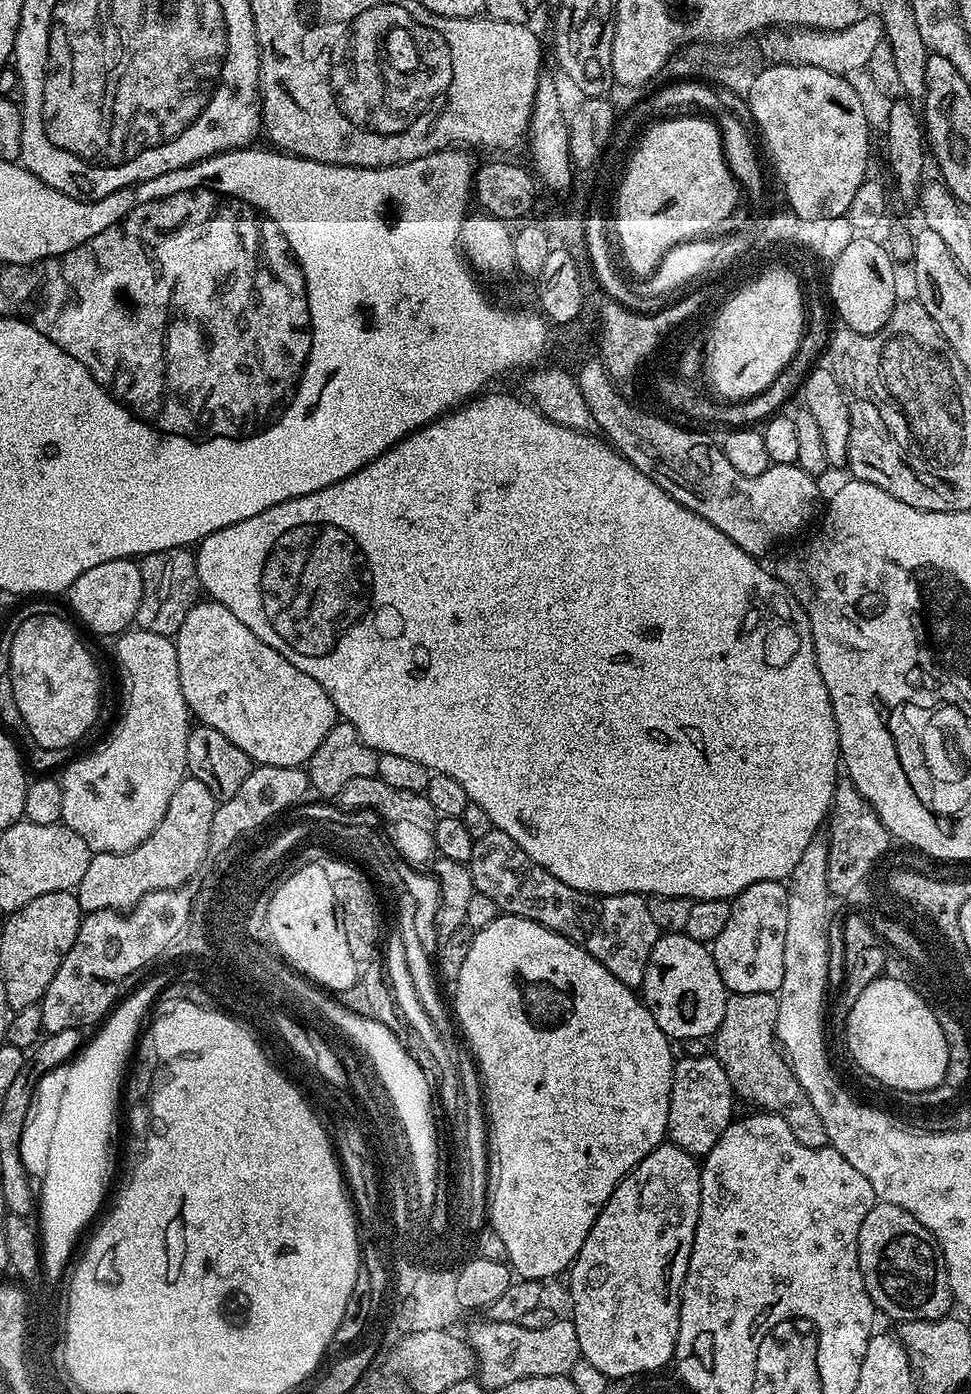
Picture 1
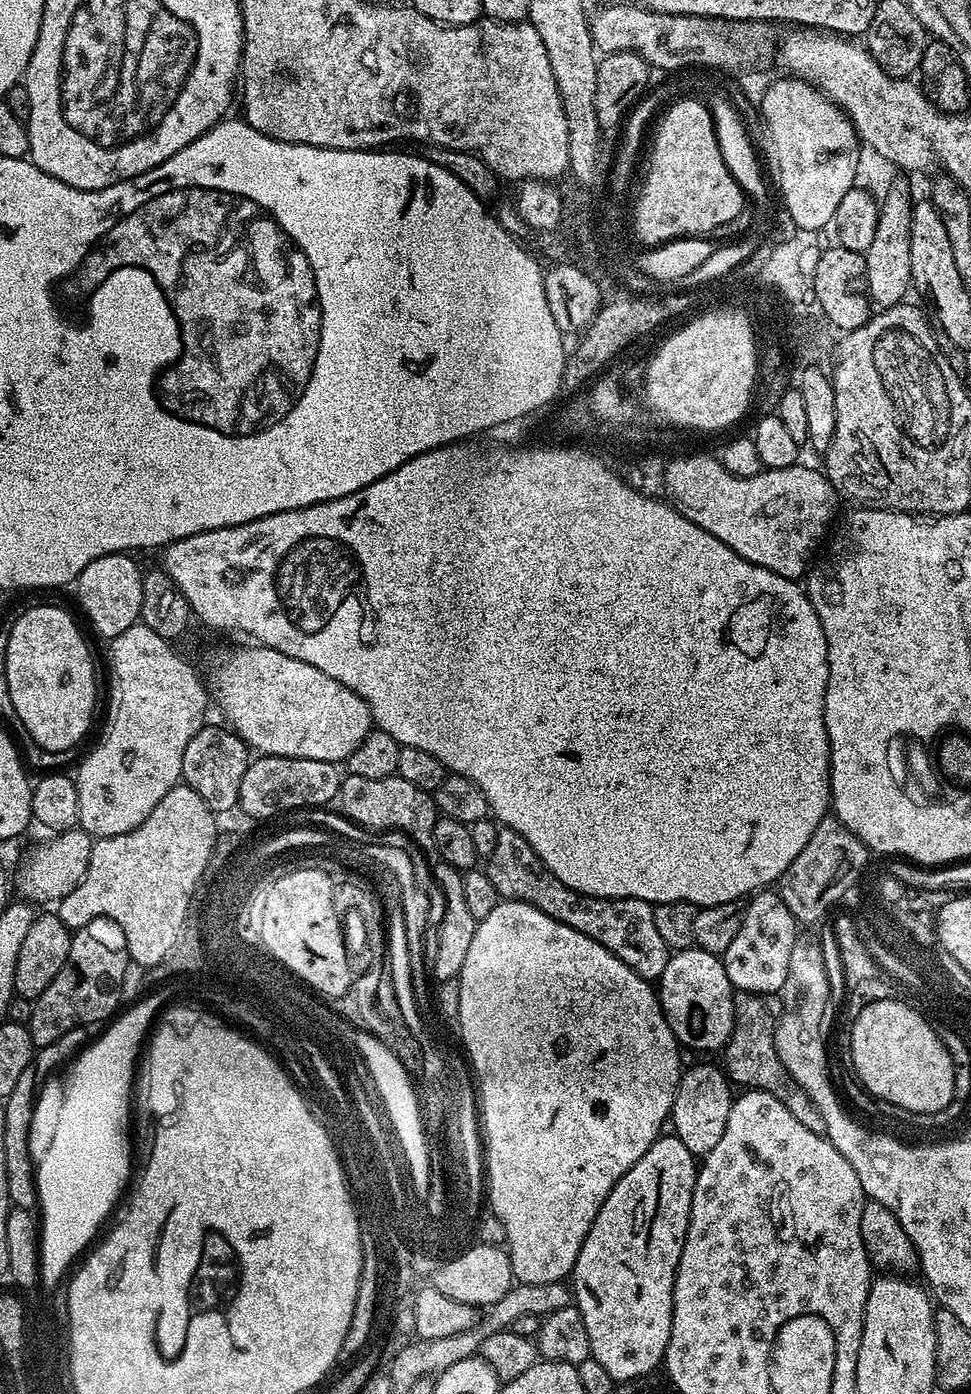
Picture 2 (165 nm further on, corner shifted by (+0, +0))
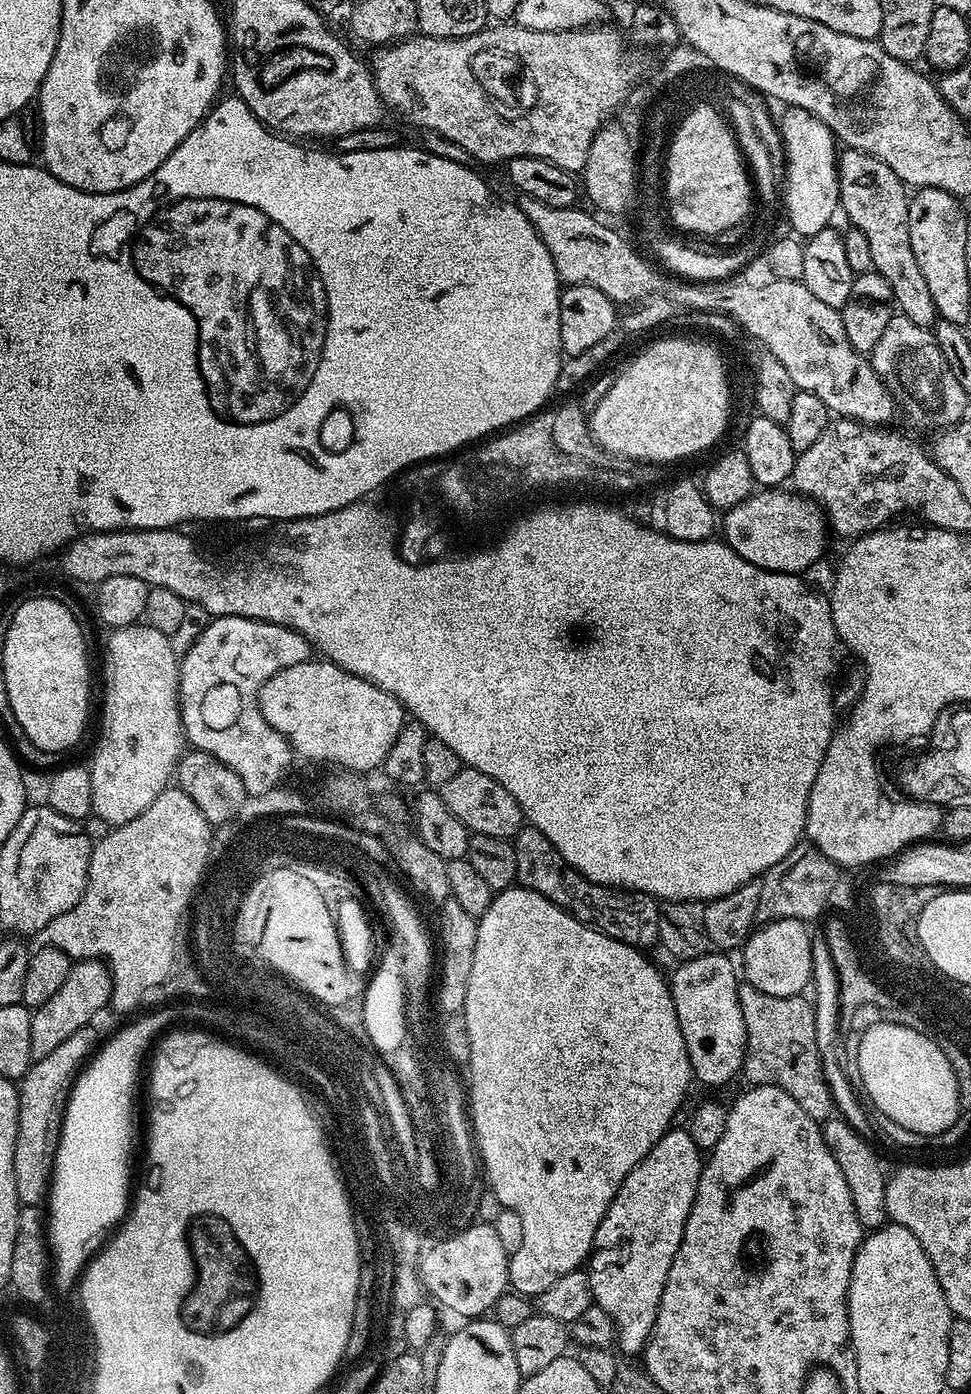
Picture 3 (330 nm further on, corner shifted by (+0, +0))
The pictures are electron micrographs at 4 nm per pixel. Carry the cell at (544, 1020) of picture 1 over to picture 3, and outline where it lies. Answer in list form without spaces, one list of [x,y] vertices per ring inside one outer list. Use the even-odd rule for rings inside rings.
[[[513,886],[505,888],[503,892],[495,893],[490,910],[486,910],[486,914],[479,917],[476,925],[474,967],[470,970],[470,986],[466,986],[466,1002],[462,1013],[466,1022],[466,1030],[470,1036],[470,1060],[466,1065],[466,1071],[468,1071],[468,1076],[466,1072],[466,1096],[470,1101],[470,1128],[474,1133],[475,1143],[478,1145],[478,1156],[482,1161],[482,1172],[486,1177],[486,1184],[488,1180],[487,1187],[498,1198],[501,1209],[508,1211],[509,1208],[514,1215],[520,1216],[520,1245],[517,1246],[516,1252],[514,1248],[508,1262],[508,1282],[513,1293],[535,1298],[538,1294],[542,1294],[542,1290],[546,1290],[546,1286],[558,1282],[558,1278],[562,1278],[562,1274],[577,1271],[587,1261],[593,1249],[594,1234],[598,1230],[610,1202],[614,1202],[614,1198],[618,1194],[622,1182],[630,1174],[630,1170],[634,1170],[634,1166],[638,1166],[638,1162],[642,1162],[642,1158],[646,1158],[646,1154],[650,1154],[652,1147],[673,1127],[672,1119],[675,1118],[676,1111],[679,1110],[680,1103],[683,1102],[684,1095],[688,1092],[688,1083],[693,1083],[694,1077],[690,1066],[690,1058],[686,1054],[686,1042],[682,1038],[682,1030],[678,1026],[678,1014],[674,1010],[669,981],[665,977],[663,980],[660,977],[659,970],[644,956],[647,955],[641,949],[632,948],[629,944],[618,942],[606,933],[599,932],[597,928],[589,928],[581,920],[576,920],[566,910],[562,910],[557,904],[550,902],[542,894],[538,894],[529,888]]]

